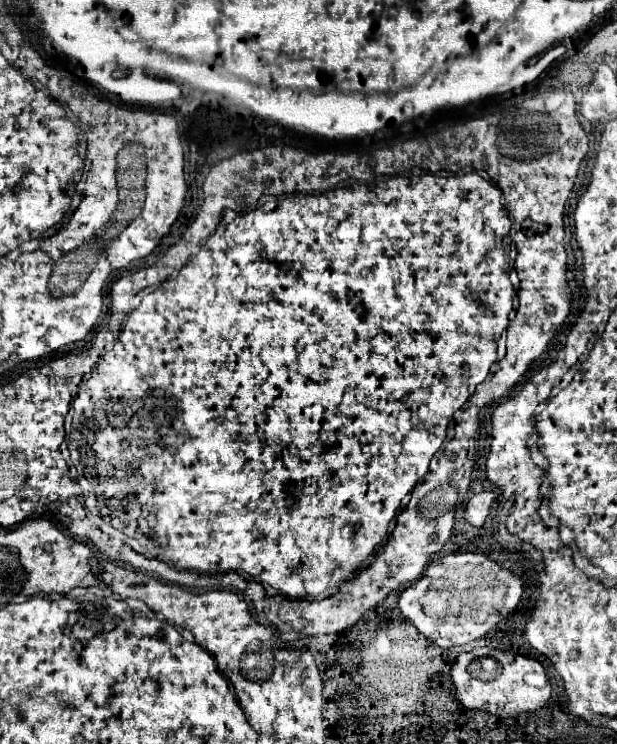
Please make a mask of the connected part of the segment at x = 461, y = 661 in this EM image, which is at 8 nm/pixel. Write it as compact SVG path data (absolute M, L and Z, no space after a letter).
M474 648L472 652L460 654L452 668L452 684L456 698L462 702L466 710L484 710L494 716L516 716L522 712L536 712L548 704L550 698L550 684L540 688L540 684L530 684L526 680L528 674L544 674L544 668L538 660L502 652L502 650L490 650L490 648Z

